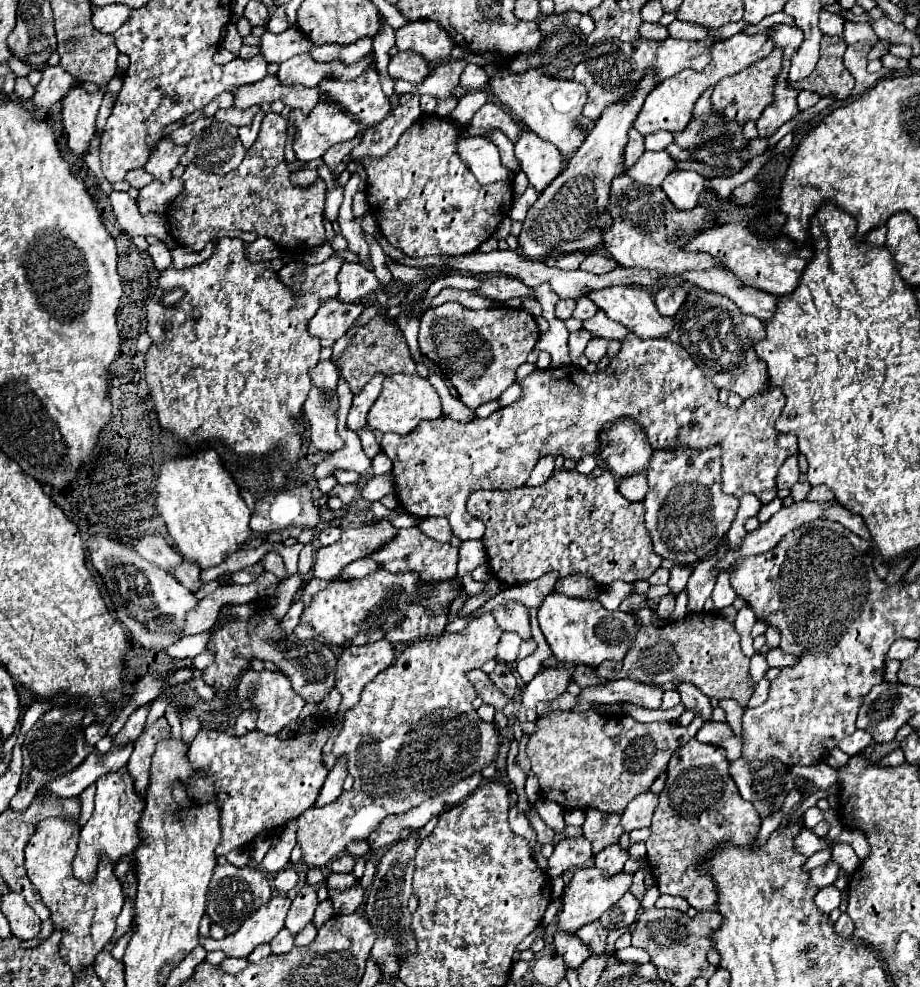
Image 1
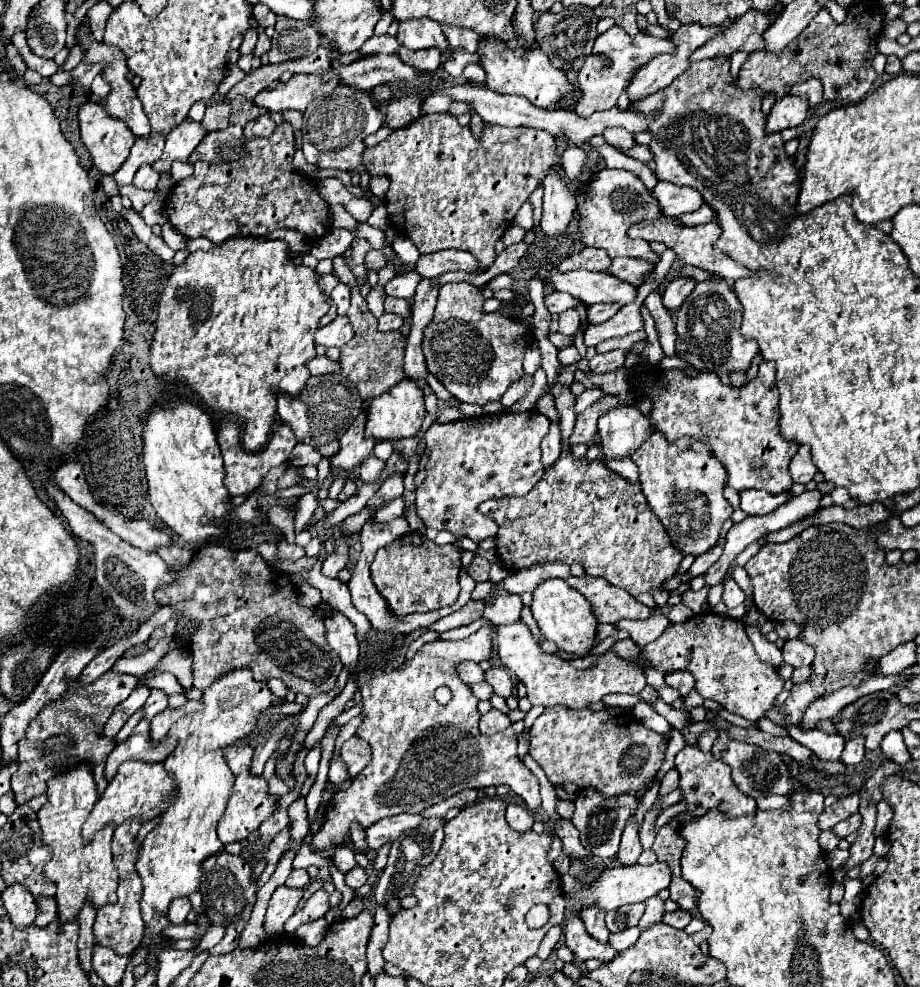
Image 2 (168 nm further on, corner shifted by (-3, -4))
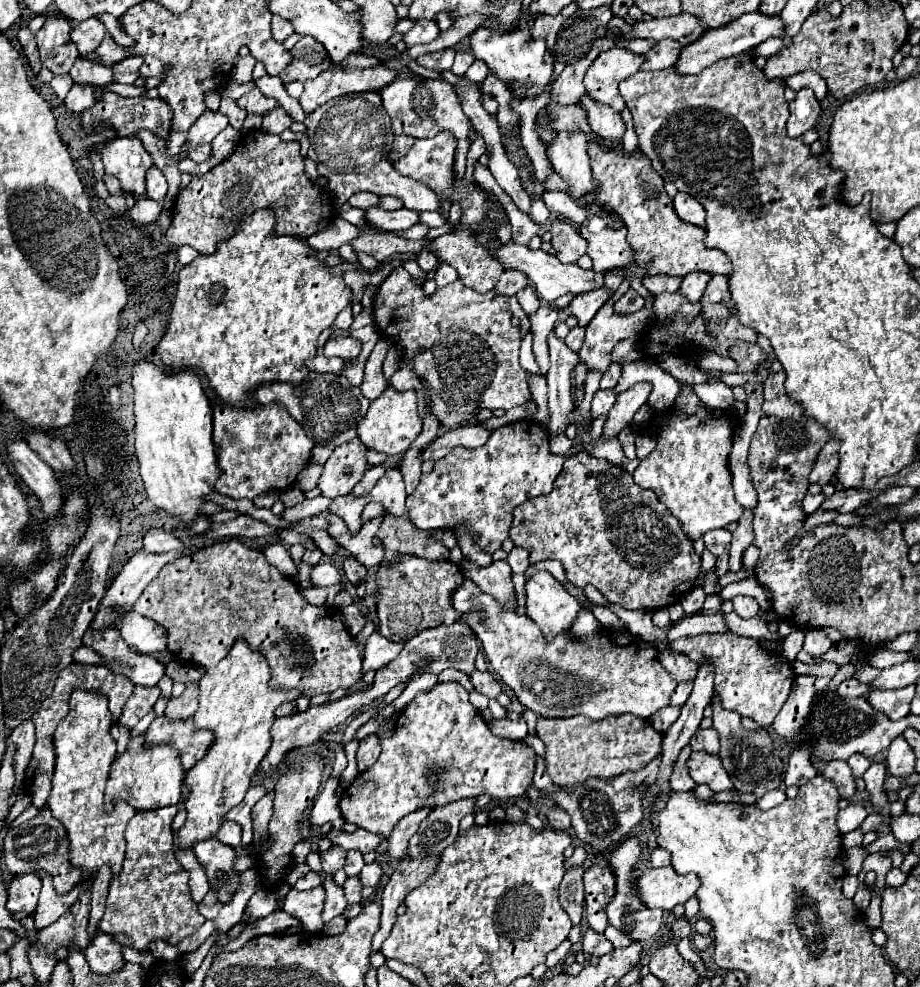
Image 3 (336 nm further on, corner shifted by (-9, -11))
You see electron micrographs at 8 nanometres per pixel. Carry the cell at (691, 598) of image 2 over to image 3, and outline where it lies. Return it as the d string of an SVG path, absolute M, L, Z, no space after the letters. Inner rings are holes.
M735 612L731 614L723 614L725 622L729 624L729 630L733 630L739 636L751 636L751 638L764 638L766 640L781 641L778 633L771 633L766 624L761 622L759 618L751 618L751 620L743 620L739 618Z

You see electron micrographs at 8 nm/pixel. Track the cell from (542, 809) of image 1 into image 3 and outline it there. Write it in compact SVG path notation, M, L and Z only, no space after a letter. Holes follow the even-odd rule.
M439 682L429 692L417 694L415 700L401 710L393 736L381 740L381 746L383 752L375 766L361 772L351 782L351 786L341 796L339 808L345 822L357 824L359 828L373 834L381 834L383 838L389 838L403 816L419 808L443 806L461 798L475 798L481 794L487 794L495 800L525 796L527 786L533 782L535 752L521 740L505 740L495 736L483 720L481 712L469 702L469 692L457 682Z

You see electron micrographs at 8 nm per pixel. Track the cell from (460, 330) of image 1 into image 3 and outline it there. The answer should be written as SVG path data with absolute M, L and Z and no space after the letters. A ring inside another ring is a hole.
M403 266L393 272L379 286L374 297L373 320L379 332L401 348L401 364L413 360L413 372L427 382L429 408L439 420L439 426L451 430L453 426L467 426L477 422L481 408L511 410L529 400L527 372L519 366L519 328L511 324L509 298L489 290L485 294L473 292L461 280L437 288L431 296L425 294L423 284L415 280Z

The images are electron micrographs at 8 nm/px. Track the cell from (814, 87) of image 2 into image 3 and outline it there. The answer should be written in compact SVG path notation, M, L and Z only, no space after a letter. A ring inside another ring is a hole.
M805 70L805 72L799 72L799 74L793 74L789 78L785 78L785 84L789 88L793 88L795 92L799 92L801 88L811 88L817 96L817 100L823 100L827 96L827 84L825 80L813 72L813 70Z

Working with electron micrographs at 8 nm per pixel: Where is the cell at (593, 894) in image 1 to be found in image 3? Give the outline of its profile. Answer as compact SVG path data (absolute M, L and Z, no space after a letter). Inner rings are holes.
M671 866L651 868L637 882L637 892L641 894L647 908L673 910L677 904L685 904L695 896L699 880L693 874L677 874Z

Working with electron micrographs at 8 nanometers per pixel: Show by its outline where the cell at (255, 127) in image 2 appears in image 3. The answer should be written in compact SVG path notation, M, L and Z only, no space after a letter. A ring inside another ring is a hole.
M277 106L269 114L263 116L263 126L261 128L265 132L271 132L271 134L281 134L285 128L291 126L291 122L293 122L293 118L281 106Z

